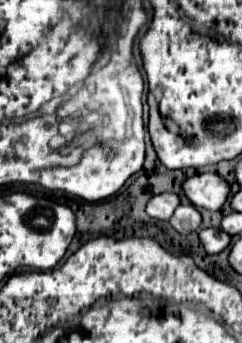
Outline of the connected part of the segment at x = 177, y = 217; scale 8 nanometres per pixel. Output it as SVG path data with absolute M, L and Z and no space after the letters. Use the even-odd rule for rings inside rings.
M180 205L174 211L174 215L170 217L170 225L182 235L198 231L200 221L202 221L202 217L200 217L200 213L198 213L198 209L194 205Z

